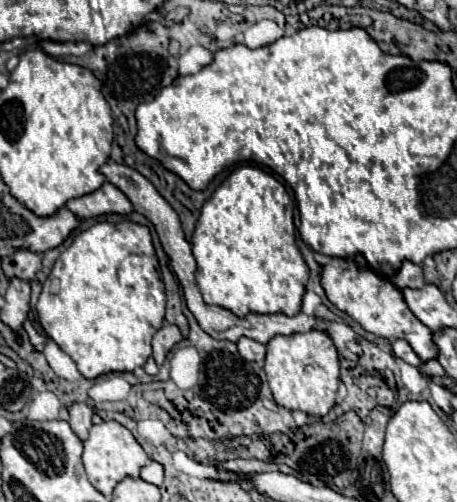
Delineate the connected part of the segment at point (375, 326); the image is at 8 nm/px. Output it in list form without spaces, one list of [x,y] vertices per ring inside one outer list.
[[[332,258],[322,270],[322,286],[326,290],[328,300],[338,310],[354,318],[366,332],[380,336],[380,338],[388,338],[388,340],[396,340],[396,338],[406,340],[424,362],[438,358],[438,348],[434,346],[432,330],[428,326],[422,326],[422,322],[418,322],[414,314],[410,314],[410,308],[406,306],[402,298],[402,290],[396,288],[394,284],[382,280],[370,270],[358,268],[350,260]]]

